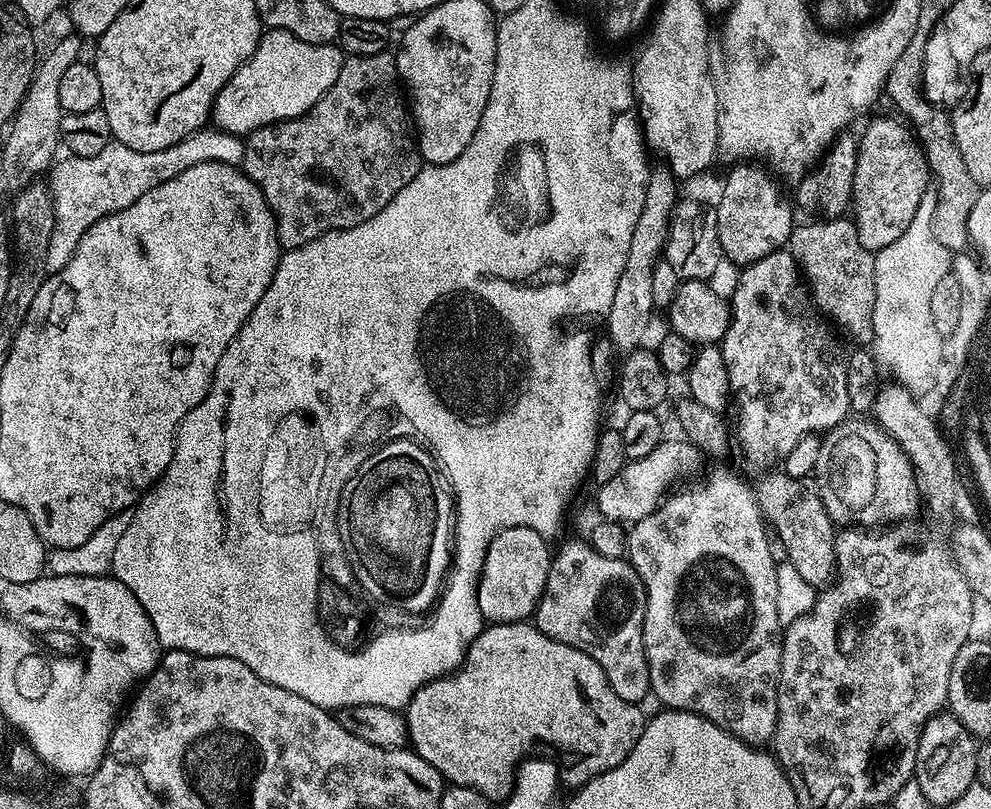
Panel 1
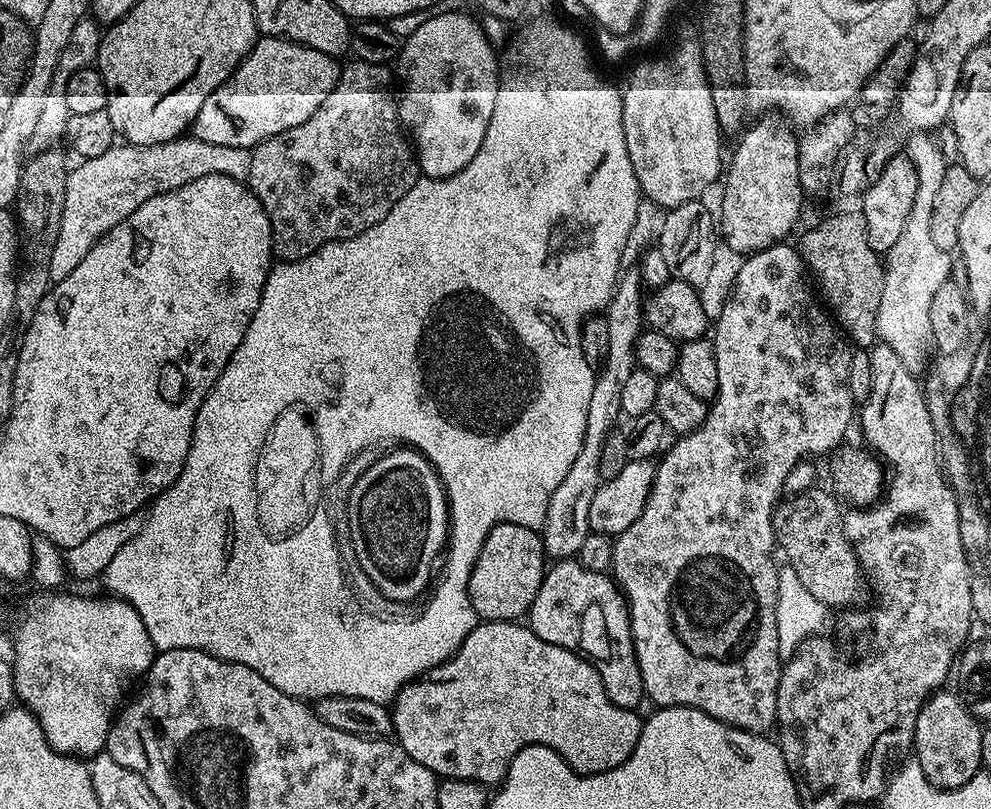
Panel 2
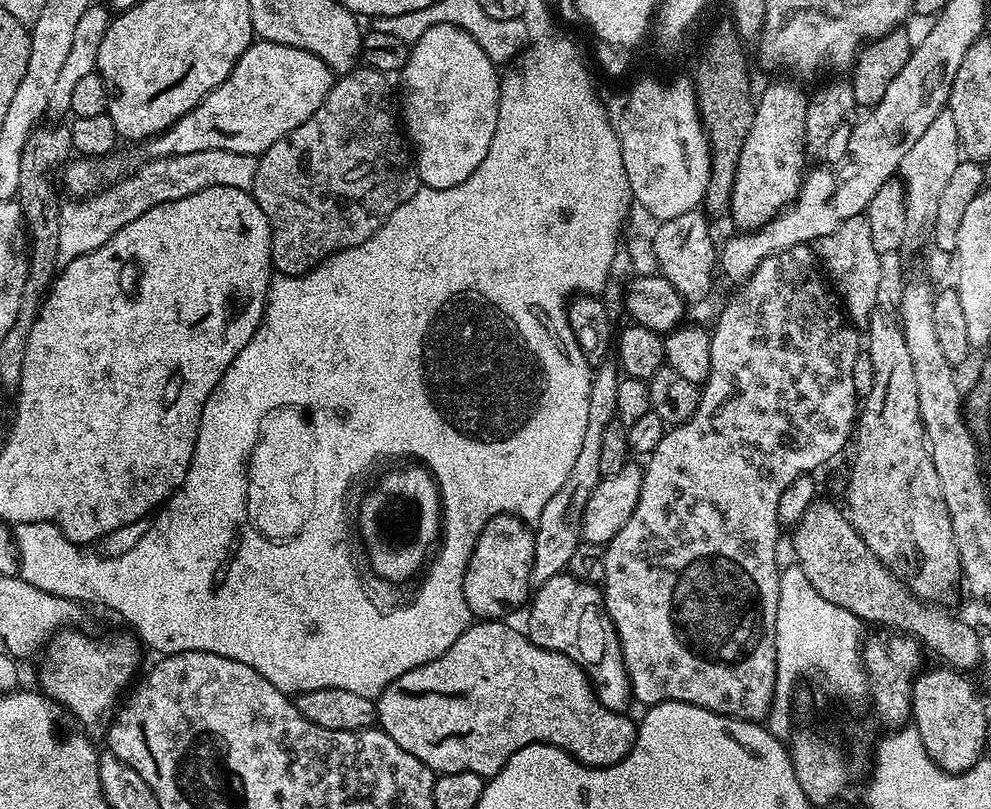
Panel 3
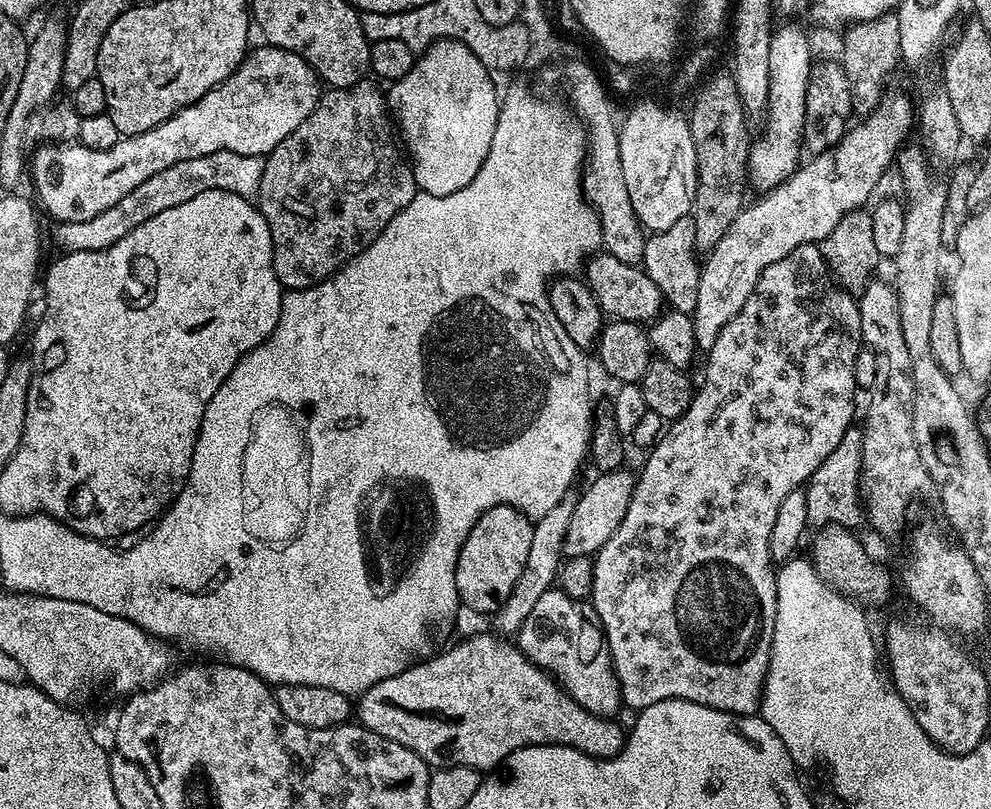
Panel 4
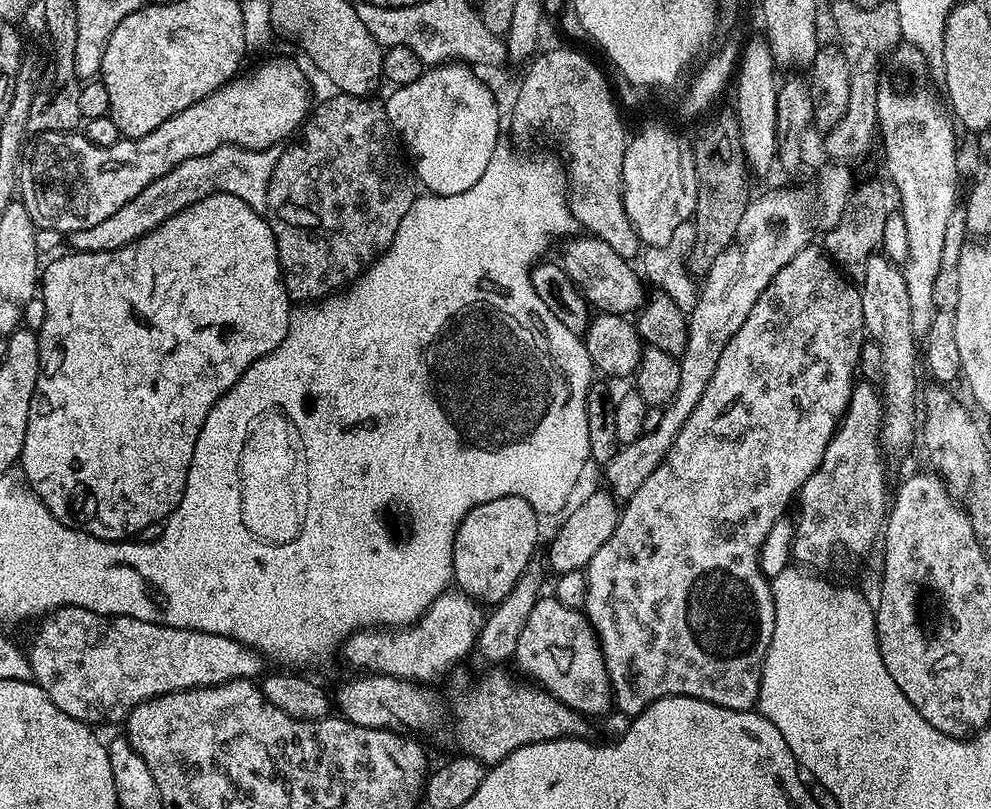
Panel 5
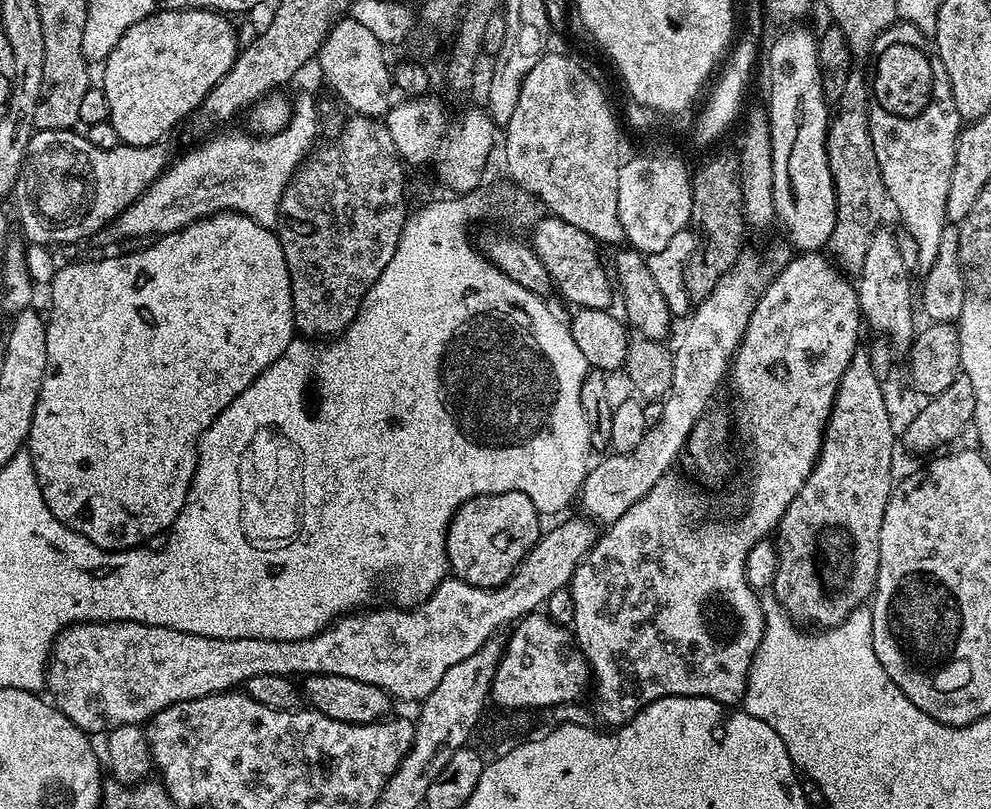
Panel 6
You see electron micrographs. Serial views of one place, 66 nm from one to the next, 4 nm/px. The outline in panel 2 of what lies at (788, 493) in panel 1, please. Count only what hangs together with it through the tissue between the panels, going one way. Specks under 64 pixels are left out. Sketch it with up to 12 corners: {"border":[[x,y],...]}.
{"border":[[831,491],[777,505],[773,537],[814,598],[852,608],[866,580]]}

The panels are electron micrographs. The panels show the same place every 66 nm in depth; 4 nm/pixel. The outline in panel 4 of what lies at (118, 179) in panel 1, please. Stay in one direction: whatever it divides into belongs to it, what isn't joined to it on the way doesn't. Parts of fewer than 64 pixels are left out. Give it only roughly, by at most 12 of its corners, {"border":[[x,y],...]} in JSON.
{"border":[[261,157],[174,162],[98,218],[57,223],[61,253],[102,250],[202,194],[255,197]]}

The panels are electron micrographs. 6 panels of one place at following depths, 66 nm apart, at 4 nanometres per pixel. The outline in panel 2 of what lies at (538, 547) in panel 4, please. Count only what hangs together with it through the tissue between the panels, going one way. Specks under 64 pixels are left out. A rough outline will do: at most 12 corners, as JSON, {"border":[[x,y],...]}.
{"border":[[625,271],[606,307],[582,450],[548,503],[545,557],[575,557],[589,534],[606,438],[646,328],[646,289]]}

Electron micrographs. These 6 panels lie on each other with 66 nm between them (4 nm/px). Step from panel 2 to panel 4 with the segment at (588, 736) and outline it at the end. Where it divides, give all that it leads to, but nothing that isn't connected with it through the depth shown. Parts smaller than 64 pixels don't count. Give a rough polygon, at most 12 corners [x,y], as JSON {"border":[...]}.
{"border":[[468,636],[370,686],[366,730],[433,769],[532,744],[599,760],[615,719],[511,639]]}

